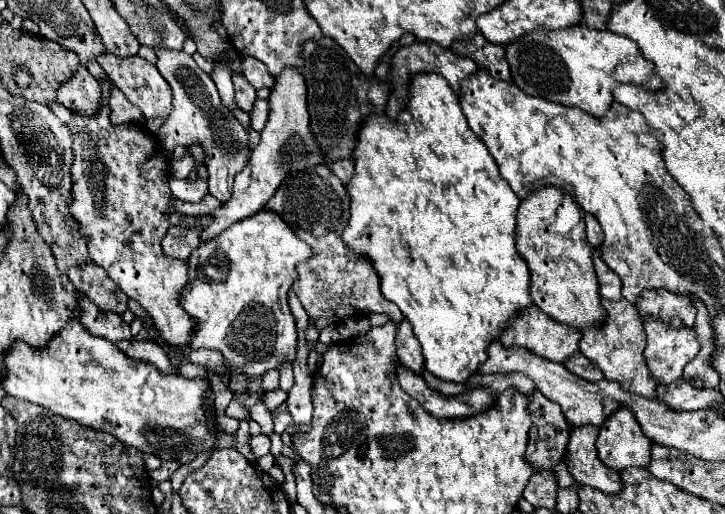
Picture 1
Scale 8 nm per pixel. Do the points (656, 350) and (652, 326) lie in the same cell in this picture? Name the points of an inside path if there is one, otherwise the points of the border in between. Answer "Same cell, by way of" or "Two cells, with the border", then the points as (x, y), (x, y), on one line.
Same cell, by way of (664, 335)

